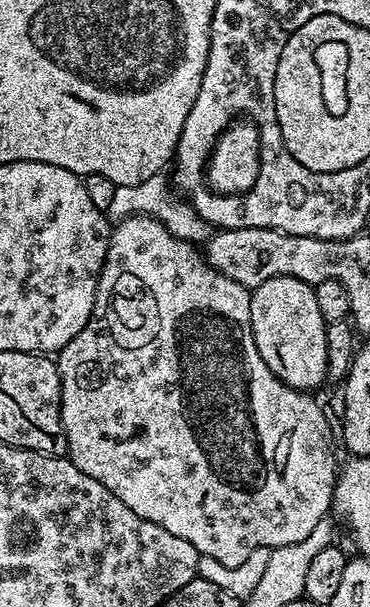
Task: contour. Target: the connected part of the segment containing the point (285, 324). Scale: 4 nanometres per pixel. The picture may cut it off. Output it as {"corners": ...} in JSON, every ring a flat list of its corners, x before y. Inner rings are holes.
{"corners":[[277,276,268,278,268,282,260,282,260,286,250,293,250,321,256,350,260,350,264,366,272,370,277,380,299,390,315,390,327,383,327,323,320,314,314,285,291,276]]}

